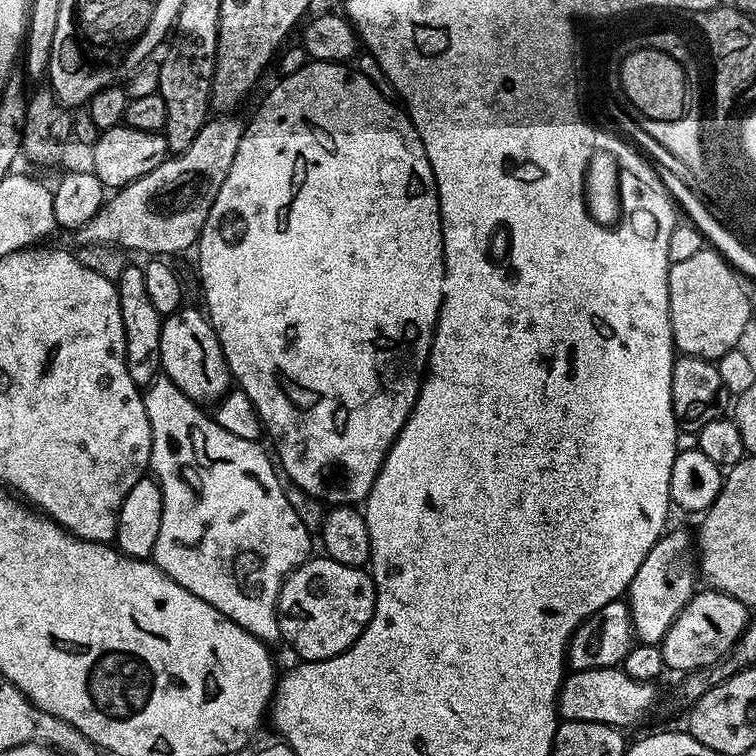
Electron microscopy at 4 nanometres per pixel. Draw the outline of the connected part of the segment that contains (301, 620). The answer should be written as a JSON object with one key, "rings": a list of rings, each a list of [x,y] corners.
{"rings":[[[327,555],[309,558],[284,577],[284,585],[278,597],[278,619],[283,643],[288,643],[300,655],[301,661],[329,660],[345,650],[364,633],[376,608],[376,585],[364,568],[351,568],[342,562],[334,562]]]}

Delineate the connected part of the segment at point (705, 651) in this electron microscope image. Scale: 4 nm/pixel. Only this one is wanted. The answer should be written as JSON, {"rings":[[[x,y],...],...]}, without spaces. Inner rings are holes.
{"rings":[[[715,590],[697,591],[690,602],[686,602],[678,618],[674,618],[670,630],[666,630],[659,643],[665,669],[672,671],[673,668],[679,674],[687,674],[697,668],[711,668],[713,664],[719,664],[748,629],[748,612],[749,605],[738,602],[738,598],[730,594]]]}

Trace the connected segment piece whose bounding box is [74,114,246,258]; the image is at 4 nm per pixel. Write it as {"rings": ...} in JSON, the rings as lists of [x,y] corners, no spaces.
{"rings":[[[220,114],[215,118],[209,119],[198,130],[198,134],[194,138],[194,142],[190,142],[190,146],[186,146],[186,150],[169,155],[167,160],[163,160],[158,166],[154,166],[154,170],[150,170],[150,174],[142,174],[142,178],[138,178],[134,182],[130,182],[125,188],[117,188],[105,199],[103,206],[98,210],[98,214],[94,214],[94,218],[90,218],[90,222],[86,222],[81,228],[75,229],[76,244],[87,246],[90,244],[106,244],[115,246],[121,250],[132,252],[149,252],[147,255],[152,258],[172,258],[175,252],[184,252],[193,247],[200,238],[200,231],[206,222],[206,218],[210,214],[210,206],[214,202],[214,198],[218,194],[218,190],[222,186],[222,182],[226,182],[226,174],[230,170],[230,166],[234,162],[234,154],[238,154],[238,142],[244,137],[245,121],[242,119],[235,120],[232,114]]]}

